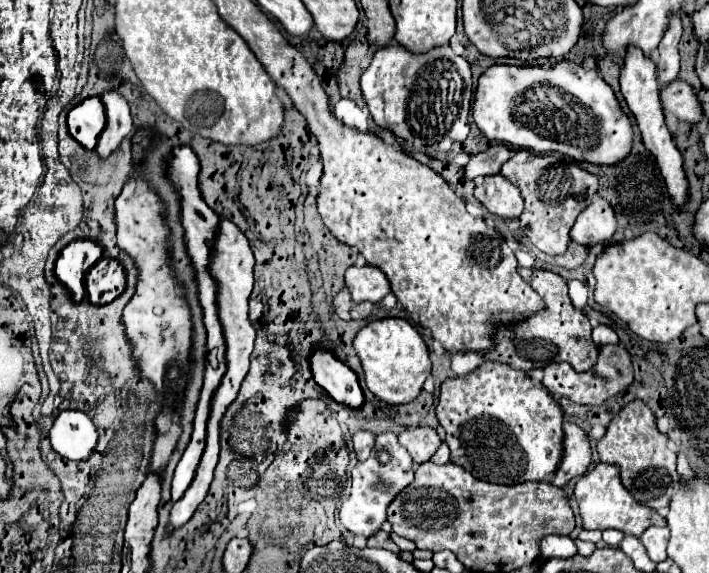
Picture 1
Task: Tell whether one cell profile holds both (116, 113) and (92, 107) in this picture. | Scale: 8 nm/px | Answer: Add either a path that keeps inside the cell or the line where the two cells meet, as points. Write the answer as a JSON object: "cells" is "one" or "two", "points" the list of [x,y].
{"cells":"two","points":[[94,150],[106,124],[105,105],[101,97]]}

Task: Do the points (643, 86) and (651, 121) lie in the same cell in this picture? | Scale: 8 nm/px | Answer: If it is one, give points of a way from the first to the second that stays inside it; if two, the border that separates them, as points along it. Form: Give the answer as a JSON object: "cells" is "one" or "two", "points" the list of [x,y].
{"cells":"one","points":[[649,104]]}

